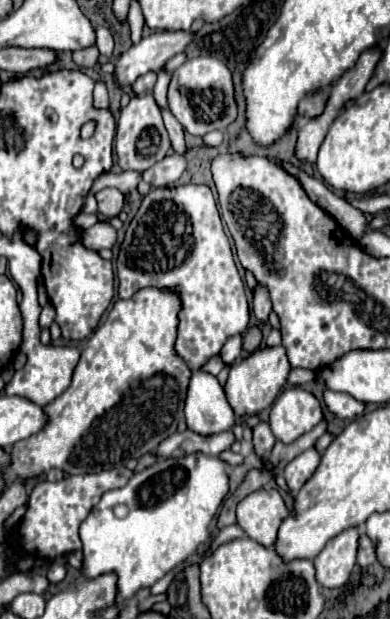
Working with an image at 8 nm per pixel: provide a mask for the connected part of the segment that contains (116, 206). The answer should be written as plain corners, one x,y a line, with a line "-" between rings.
104,188
96,192
96,202
98,202
98,212
106,218
118,216
124,206
124,198
118,188

